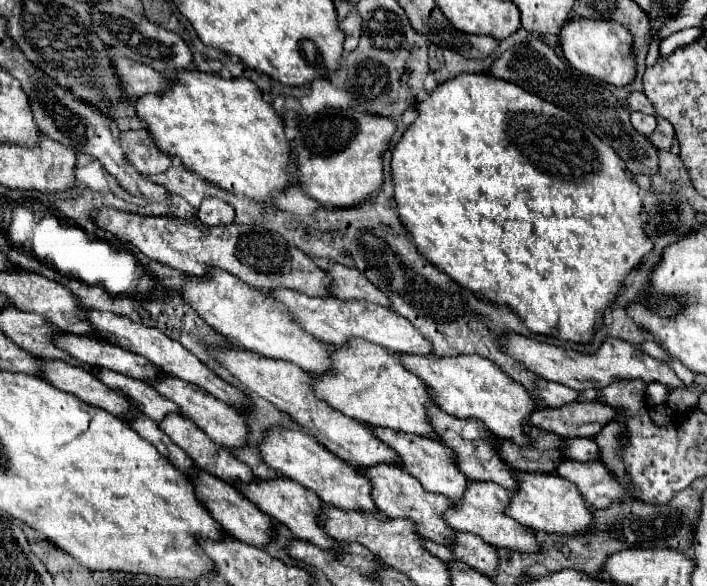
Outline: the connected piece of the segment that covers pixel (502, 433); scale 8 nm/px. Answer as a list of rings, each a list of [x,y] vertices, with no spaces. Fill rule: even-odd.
[[[395,354],[409,372],[421,376],[435,406],[457,418],[481,420],[497,438],[507,438],[517,444],[527,444],[523,434],[527,416],[537,408],[533,398],[521,384],[499,370],[497,364],[479,356],[403,356]]]

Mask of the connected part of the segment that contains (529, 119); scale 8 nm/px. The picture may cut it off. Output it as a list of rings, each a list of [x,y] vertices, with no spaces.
[[[459,74],[441,82],[427,98],[419,98],[417,120],[405,130],[399,144],[393,148],[391,174],[395,184],[395,202],[403,226],[411,232],[417,250],[441,272],[451,276],[463,288],[483,294],[495,304],[507,304],[525,322],[525,326],[535,334],[549,334],[571,342],[589,342],[597,324],[597,314],[601,314],[615,300],[625,276],[641,262],[641,258],[653,248],[653,242],[645,234],[645,224],[639,218],[643,208],[639,198],[639,188],[633,176],[627,172],[623,160],[615,150],[601,142],[587,126],[577,122],[571,114],[563,112],[555,104],[511,84],[499,80],[491,74]]]

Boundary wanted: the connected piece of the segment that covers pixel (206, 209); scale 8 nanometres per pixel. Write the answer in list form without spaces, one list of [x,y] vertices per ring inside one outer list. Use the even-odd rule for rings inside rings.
[[[207,198],[201,202],[199,210],[197,210],[197,218],[201,222],[205,222],[207,226],[221,226],[221,224],[231,224],[235,218],[235,210],[225,204],[223,200],[215,200],[215,198]]]

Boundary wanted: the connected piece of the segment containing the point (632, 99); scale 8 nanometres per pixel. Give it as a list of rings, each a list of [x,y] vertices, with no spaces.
[[[633,92],[633,94],[629,94],[627,104],[629,104],[631,110],[639,110],[639,112],[643,112],[643,114],[655,114],[651,102],[647,100],[647,96],[645,96],[643,92]]]

